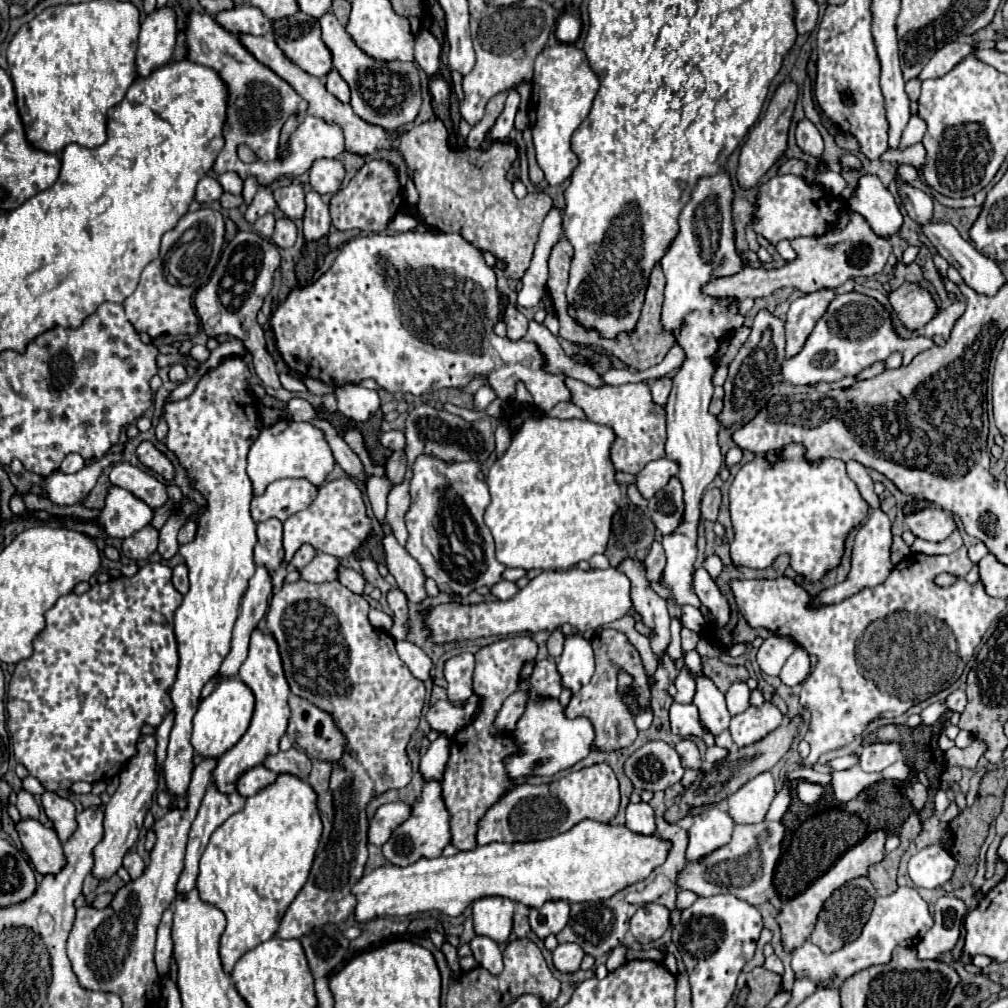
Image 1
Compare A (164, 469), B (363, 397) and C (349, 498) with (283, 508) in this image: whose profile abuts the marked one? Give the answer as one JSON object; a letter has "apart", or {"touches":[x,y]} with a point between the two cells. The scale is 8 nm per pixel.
{"A":"apart","B":"apart","C":{"touches":[305,507]}}

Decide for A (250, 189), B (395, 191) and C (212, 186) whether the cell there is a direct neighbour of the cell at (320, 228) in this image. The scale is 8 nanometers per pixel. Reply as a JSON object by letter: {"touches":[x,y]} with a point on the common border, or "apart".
{"A":"apart","B":{"touches":[329,215]},"C":"apart"}

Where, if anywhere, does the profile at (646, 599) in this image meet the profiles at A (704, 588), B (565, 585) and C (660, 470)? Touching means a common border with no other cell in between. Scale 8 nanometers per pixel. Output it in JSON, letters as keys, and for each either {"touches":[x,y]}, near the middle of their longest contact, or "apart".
{"A":"apart","B":{"touches":[629,585]},"C":"apart"}

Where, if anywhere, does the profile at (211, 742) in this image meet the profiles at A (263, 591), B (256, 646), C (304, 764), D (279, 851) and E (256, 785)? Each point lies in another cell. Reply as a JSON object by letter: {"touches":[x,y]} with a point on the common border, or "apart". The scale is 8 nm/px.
{"A":{"touches":[229,677]},"B":{"touches":[250,718]},"C":"apart","D":"apart","E":"apart"}

